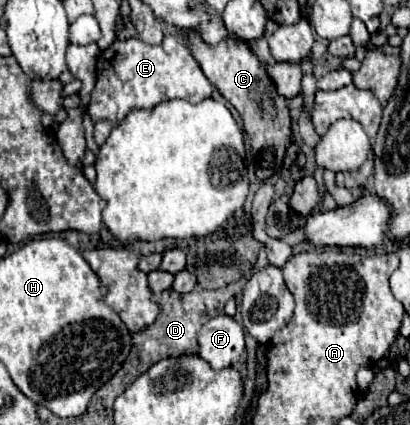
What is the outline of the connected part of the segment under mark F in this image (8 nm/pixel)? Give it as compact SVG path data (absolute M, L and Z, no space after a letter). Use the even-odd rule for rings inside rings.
M218 314L198 330L200 356L216 370L232 366L244 352L244 328L234 316Z

